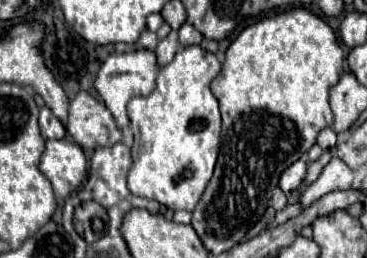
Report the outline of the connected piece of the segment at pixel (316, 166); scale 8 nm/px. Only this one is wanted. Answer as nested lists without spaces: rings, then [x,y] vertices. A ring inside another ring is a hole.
[[[325,152],[317,162],[311,162],[311,164],[307,166],[307,178],[305,178],[305,184],[315,182],[315,180],[317,180],[317,176],[321,174],[323,166],[325,166],[329,160],[331,160],[331,152]]]

